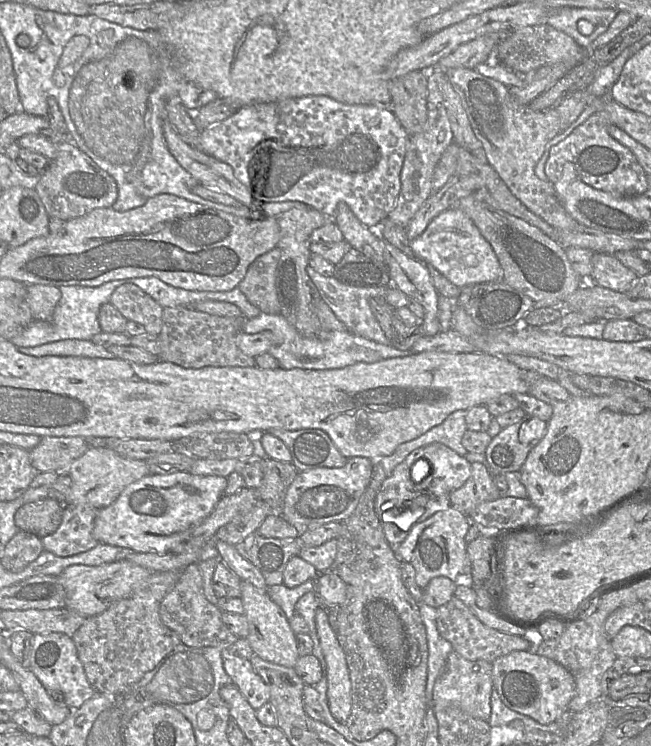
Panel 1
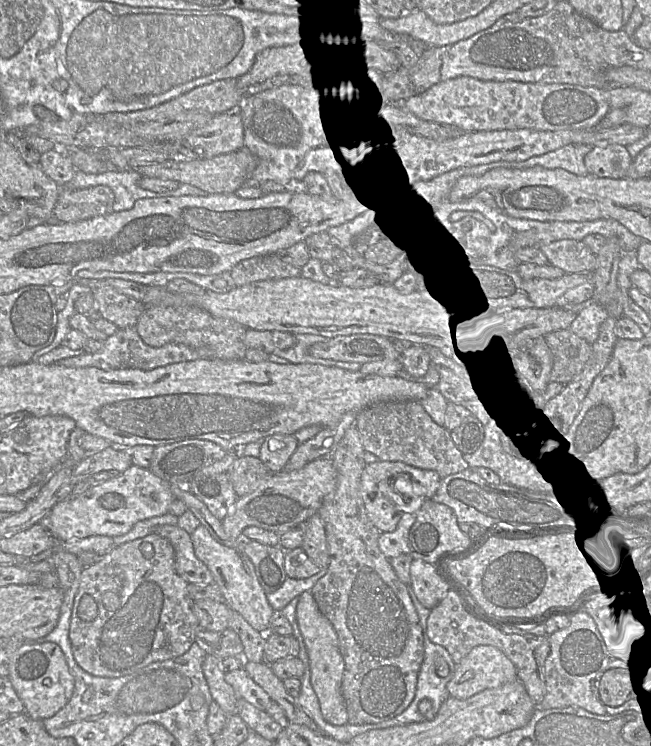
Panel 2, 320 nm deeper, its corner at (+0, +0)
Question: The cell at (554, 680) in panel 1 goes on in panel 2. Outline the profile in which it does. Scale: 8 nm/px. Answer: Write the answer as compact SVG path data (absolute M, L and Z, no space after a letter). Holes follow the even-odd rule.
M479 645L456 665L446 688L450 696L463 700L514 680L518 678L512 661L494 646Z

